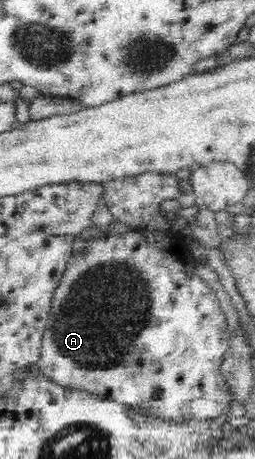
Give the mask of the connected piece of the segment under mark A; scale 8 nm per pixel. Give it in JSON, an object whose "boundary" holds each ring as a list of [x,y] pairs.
{"boundary":[[[175,227],[163,230],[148,230],[145,228],[130,228],[128,233],[115,235],[95,234],[86,241],[82,253],[75,253],[68,262],[66,272],[63,274],[52,300],[50,317],[46,331],[41,341],[41,358],[37,363],[39,373],[50,378],[62,387],[76,387],[82,391],[90,391],[100,395],[102,399],[110,399],[126,405],[138,405],[142,412],[162,419],[170,419],[174,423],[182,421],[184,417],[196,419],[214,419],[218,415],[228,413],[230,403],[235,401],[235,395],[226,383],[221,372],[221,365],[228,351],[230,343],[230,330],[226,323],[226,315],[220,308],[217,293],[196,275],[196,258],[193,256],[188,239]]]}

